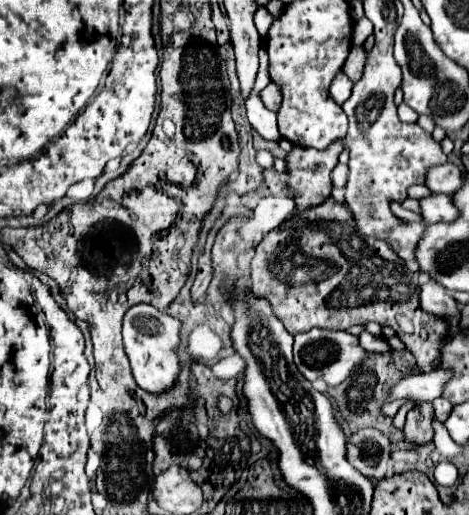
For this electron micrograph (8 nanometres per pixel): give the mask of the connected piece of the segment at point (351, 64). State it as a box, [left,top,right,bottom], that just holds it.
[343,45,367,83]

